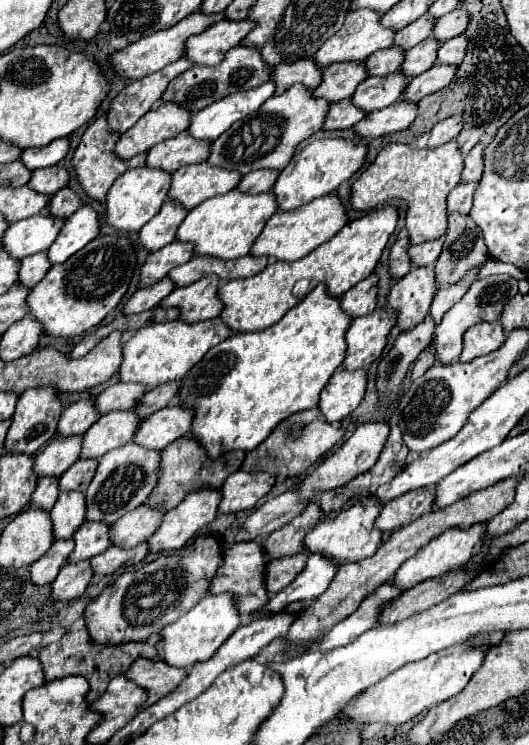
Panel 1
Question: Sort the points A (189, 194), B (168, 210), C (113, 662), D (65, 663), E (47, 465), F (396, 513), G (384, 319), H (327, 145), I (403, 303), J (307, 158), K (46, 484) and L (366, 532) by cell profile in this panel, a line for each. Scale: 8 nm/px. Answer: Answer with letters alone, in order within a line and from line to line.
A
B
C D
E
F
G
H J
I
K
L

